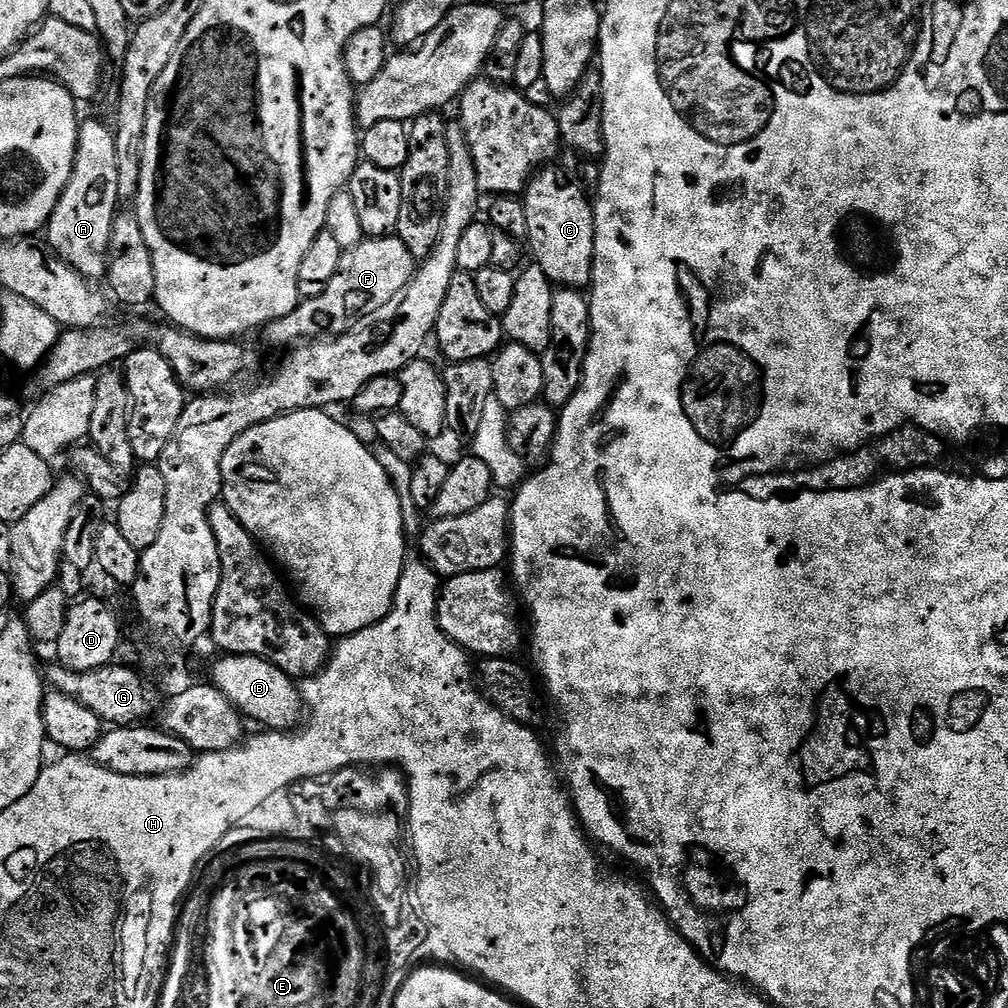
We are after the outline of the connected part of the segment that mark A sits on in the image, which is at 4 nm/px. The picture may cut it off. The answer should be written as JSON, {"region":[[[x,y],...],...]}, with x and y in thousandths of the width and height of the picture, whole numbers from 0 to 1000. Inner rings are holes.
{"region":[[[80,118],[77,145],[69,181],[54,204],[54,212],[46,223],[46,241],[60,257],[88,280],[104,273],[107,265],[109,232],[120,201],[117,192],[115,132],[99,119]]]}

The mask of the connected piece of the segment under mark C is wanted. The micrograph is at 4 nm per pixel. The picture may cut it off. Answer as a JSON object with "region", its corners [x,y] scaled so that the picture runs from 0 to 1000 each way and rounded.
{"region":[[[540,165],[529,174],[524,186],[518,191],[522,204],[522,246],[528,249],[527,257],[536,265],[538,272],[548,279],[549,283],[562,286],[582,287],[587,281],[587,258],[589,236],[591,235],[591,212],[588,199],[562,173],[552,165]]]}

